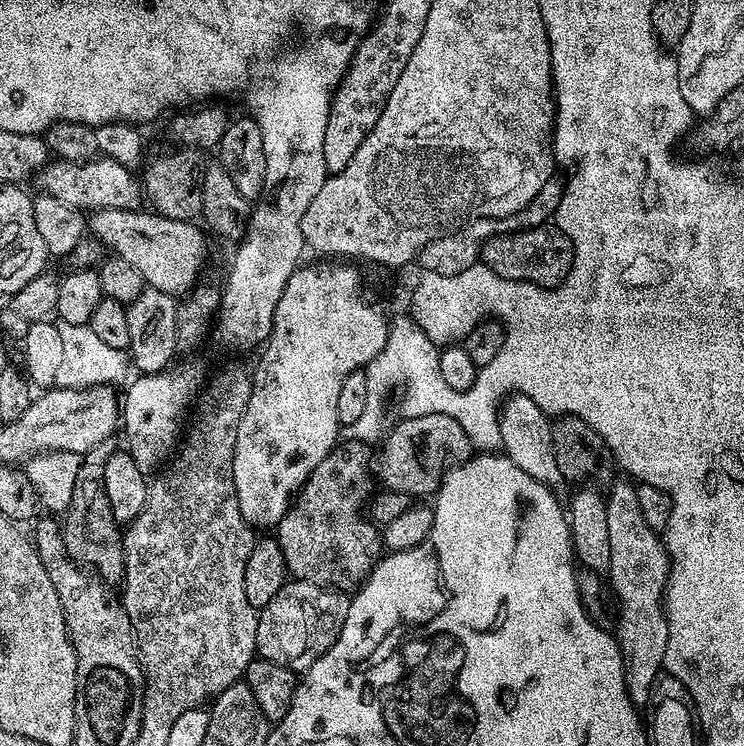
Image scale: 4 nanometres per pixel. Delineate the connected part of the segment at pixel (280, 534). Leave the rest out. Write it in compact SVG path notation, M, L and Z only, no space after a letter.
M340 442L308 476L288 513L274 529L289 577L324 588L355 590L367 580L382 555L382 532L366 515L370 499L369 445Z

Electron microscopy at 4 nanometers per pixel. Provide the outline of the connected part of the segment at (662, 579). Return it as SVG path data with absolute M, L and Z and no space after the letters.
M627 479L618 480L606 492L606 523L610 533L610 566L606 576L618 605L614 635L624 659L626 690L633 704L643 706L649 703L652 687L661 675L666 658L668 616L664 612L664 591L668 585L669 559L663 539L646 526L646 518L642 518L636 484Z

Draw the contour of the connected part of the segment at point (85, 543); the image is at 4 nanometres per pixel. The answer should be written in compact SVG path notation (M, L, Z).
M111 439L103 440L98 442L98 446L83 453L78 478L74 482L74 498L67 512L63 513L62 527L69 560L74 560L81 566L91 566L95 575L105 584L116 586L124 578L124 538L121 525L117 524L110 510L110 498L106 498L104 489L104 467L112 457L112 443Z

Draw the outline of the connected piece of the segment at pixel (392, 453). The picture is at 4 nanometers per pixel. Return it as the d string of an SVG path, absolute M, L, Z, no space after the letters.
M446 414L410 416L401 421L401 424L387 429L379 445L380 453L377 456L375 453L375 479L377 476L384 483L381 485L390 492L401 492L413 498L431 497L440 487L440 477L445 471L473 455L472 439L468 437L468 431L458 426L454 418L446 418Z

